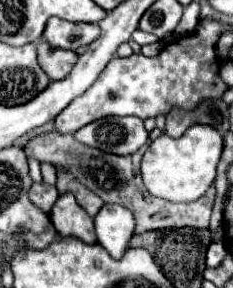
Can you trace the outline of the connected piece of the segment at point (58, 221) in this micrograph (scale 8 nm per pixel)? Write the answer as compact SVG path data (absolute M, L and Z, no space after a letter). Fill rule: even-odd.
M70 193L58 197L58 201L52 207L50 221L56 227L60 237L74 235L84 243L96 243L94 219L88 217L88 213L76 203L76 199Z

